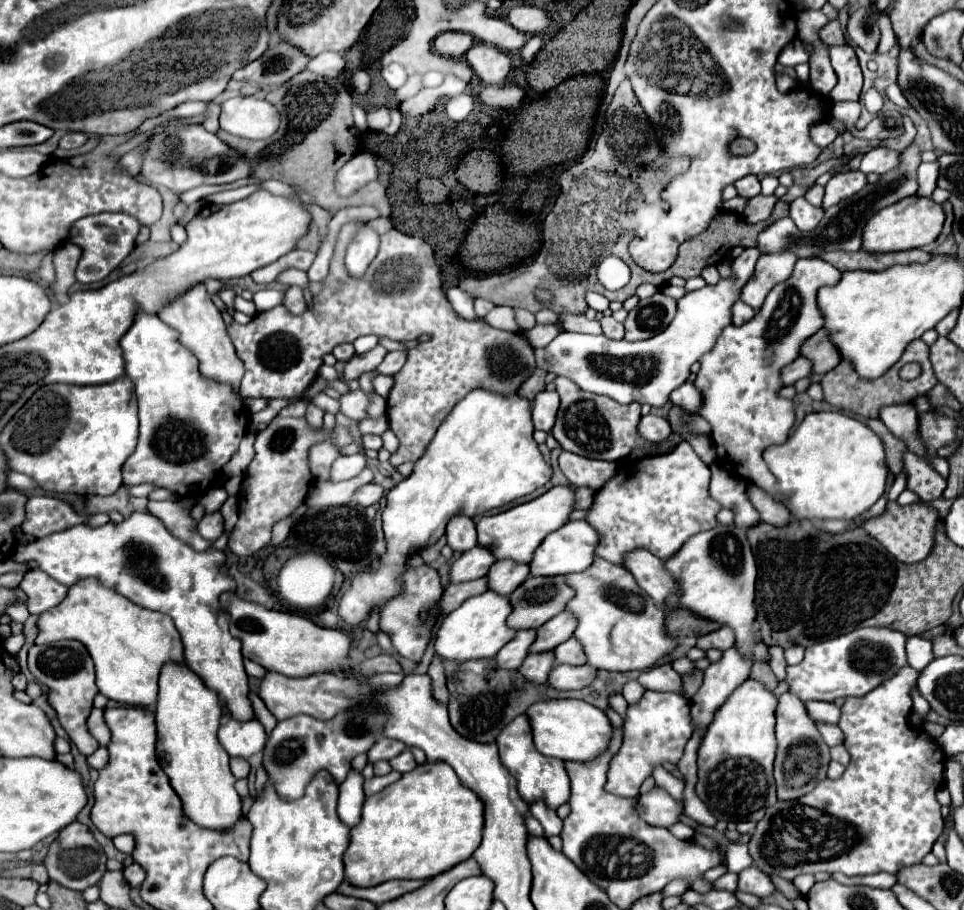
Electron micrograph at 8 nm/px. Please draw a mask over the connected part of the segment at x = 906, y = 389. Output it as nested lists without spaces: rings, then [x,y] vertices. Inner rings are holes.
[[[913,340],[903,356],[899,358],[897,364],[893,364],[883,376],[875,378],[875,380],[865,380],[861,378],[851,362],[847,360],[841,360],[833,370],[829,370],[829,374],[823,376],[821,380],[821,386],[823,386],[823,392],[825,392],[825,400],[837,408],[843,408],[843,410],[849,410],[853,414],[859,414],[859,416],[865,416],[865,418],[877,418],[879,416],[879,408],[881,406],[887,406],[887,404],[903,404],[903,402],[909,402],[913,400],[915,396],[921,396],[925,392],[929,392],[933,386],[937,384],[937,378],[933,374],[933,368],[931,368],[931,362],[929,362],[929,346],[923,342],[923,340]],[[909,362],[917,362],[921,364],[921,376],[911,380],[911,382],[905,382],[901,380],[897,374],[899,374],[899,368],[909,364]]]

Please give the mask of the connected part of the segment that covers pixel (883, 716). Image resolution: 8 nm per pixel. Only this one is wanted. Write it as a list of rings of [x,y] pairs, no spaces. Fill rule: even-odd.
[[[903,666],[895,676],[879,684],[863,698],[847,698],[841,710],[839,728],[845,734],[845,748],[851,754],[851,764],[837,780],[817,784],[817,788],[797,800],[777,802],[769,806],[763,820],[751,834],[749,854],[753,864],[767,876],[793,880],[799,874],[843,872],[847,876],[863,876],[889,872],[919,864],[943,832],[941,806],[935,800],[937,788],[943,784],[943,752],[925,732],[917,732],[907,724],[907,714],[913,708],[911,688],[917,684],[917,670]]]

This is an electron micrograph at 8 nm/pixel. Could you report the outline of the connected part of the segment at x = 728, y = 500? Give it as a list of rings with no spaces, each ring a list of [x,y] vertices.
[[[717,462],[711,466],[713,482],[711,482],[711,494],[721,502],[721,506],[729,506],[735,512],[735,524],[741,528],[753,526],[753,522],[759,522],[759,512],[749,502],[745,488],[747,482],[743,478],[737,478],[735,474],[729,474],[725,468],[721,468]]]

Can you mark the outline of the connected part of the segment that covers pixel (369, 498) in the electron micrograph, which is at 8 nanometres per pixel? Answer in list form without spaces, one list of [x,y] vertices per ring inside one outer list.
[[[371,482],[371,484],[359,486],[359,488],[355,490],[355,494],[353,494],[353,503],[364,509],[371,506],[371,504],[375,504],[375,502],[379,502],[381,494],[383,494],[383,488],[381,488],[379,484],[373,484],[373,482]]]

